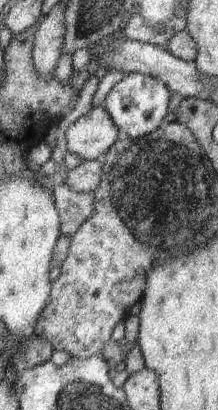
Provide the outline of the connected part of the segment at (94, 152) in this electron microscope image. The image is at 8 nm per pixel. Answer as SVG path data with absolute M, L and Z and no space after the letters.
M93 107L69 125L67 149L84 162L98 160L116 143L118 130L105 107Z

